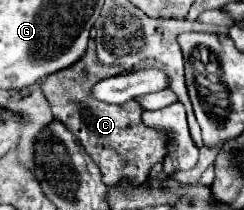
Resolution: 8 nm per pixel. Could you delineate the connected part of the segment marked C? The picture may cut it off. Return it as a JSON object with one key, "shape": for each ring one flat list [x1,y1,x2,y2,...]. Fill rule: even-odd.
{"shape":[[90,40,86,54,76,64,58,70,42,80,42,90,52,106,54,118,76,134,86,152,90,152,90,156,98,164,104,176,104,184,114,184,114,180,120,180,122,176,134,176,134,180,142,182,148,178,150,168,156,162,162,162,162,156,166,154,164,136,162,132,154,132,154,128,146,128,142,124,142,108,134,100,118,106,98,102,90,96,90,88,94,82,116,74,122,74,122,70,98,64,94,56,94,40]]}

